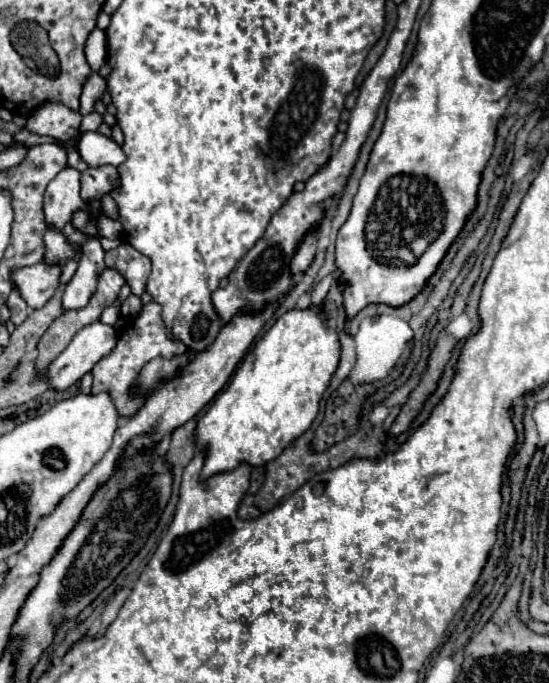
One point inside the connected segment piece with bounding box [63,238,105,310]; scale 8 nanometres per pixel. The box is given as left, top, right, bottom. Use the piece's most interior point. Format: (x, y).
(78, 291)

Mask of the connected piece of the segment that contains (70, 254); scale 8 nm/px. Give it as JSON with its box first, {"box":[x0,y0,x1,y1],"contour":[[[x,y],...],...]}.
{"box":[43,226,77,266],"contour":[[[47,226],[43,262],[49,266],[65,266],[71,258],[75,258],[75,254],[77,254],[77,248],[67,242],[65,234],[53,226]]]}

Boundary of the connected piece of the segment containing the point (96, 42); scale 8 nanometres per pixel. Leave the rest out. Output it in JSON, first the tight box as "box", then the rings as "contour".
{"box":[85,28,107,72],"contour":[[[95,28],[87,42],[85,42],[85,56],[87,62],[91,66],[93,72],[99,72],[99,68],[105,64],[105,56],[107,56],[107,48],[105,48],[105,30]]]}

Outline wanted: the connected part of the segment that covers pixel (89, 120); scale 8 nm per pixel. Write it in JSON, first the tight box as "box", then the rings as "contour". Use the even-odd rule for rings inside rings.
{"box":[79,112,103,132],"contour":[[[91,112],[91,114],[83,116],[79,130],[81,130],[81,132],[87,132],[87,130],[97,130],[101,122],[103,122],[103,120],[101,120],[101,114],[97,114],[97,112]]]}

